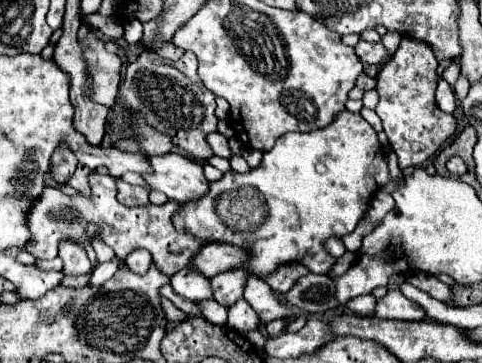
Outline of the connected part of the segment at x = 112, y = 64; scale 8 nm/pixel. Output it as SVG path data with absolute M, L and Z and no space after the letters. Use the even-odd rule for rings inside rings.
M89 35L85 41L79 41L83 55L93 77L93 101L113 107L117 87L121 83L121 59L113 53L107 53L103 41L95 35Z

